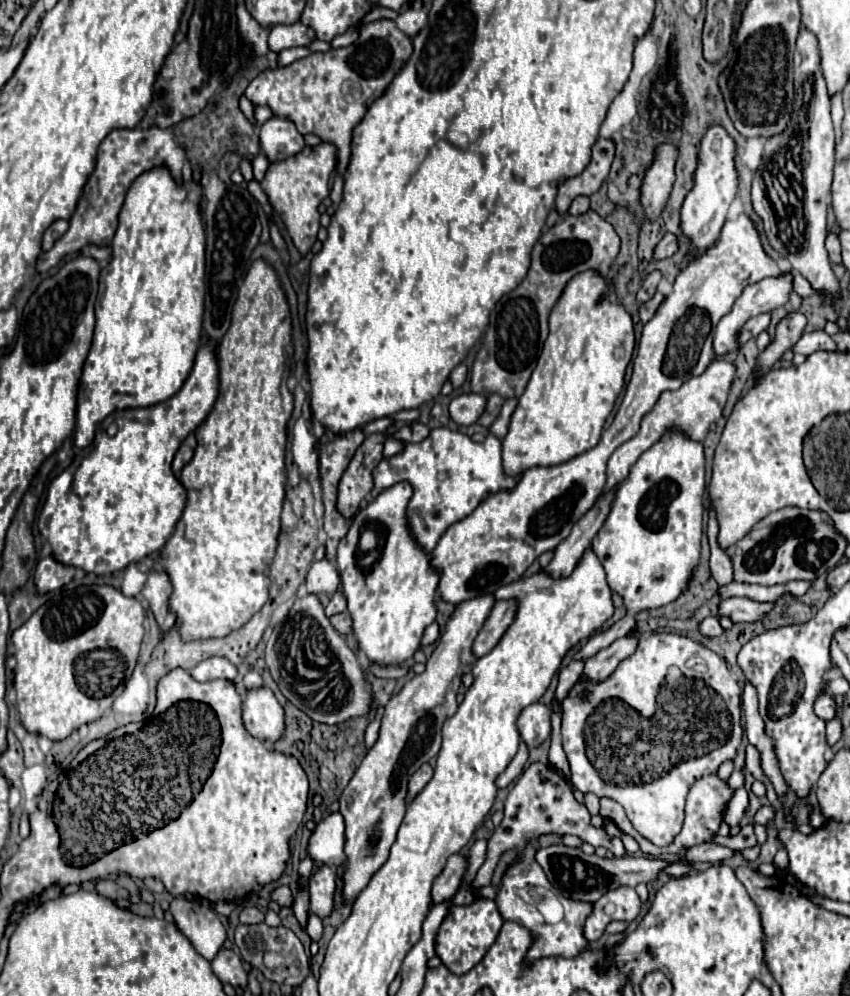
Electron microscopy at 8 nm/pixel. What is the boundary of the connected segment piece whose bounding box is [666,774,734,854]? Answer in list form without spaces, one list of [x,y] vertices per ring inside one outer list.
[[[716,774],[698,778],[692,784],[692,788],[690,788],[690,792],[686,796],[686,808],[684,808],[686,818],[684,818],[684,826],[682,826],[680,834],[674,838],[674,842],[666,848],[666,852],[678,854],[678,852],[682,852],[682,850],[686,850],[686,848],[690,848],[694,844],[712,840],[712,836],[718,832],[718,828],[722,824],[722,814],[724,814],[724,808],[726,808],[728,800],[732,798],[732,794],[734,794],[734,790],[730,790],[728,784],[724,780],[720,780]]]

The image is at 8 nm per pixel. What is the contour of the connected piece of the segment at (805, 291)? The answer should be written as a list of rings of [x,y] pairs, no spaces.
[[[794,274],[794,292],[800,294],[802,298],[816,294],[816,290],[810,286],[810,282],[802,274]]]

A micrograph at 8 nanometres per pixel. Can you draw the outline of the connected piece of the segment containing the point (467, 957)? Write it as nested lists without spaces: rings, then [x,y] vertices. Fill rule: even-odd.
[[[478,896],[468,906],[450,906],[448,916],[442,920],[436,932],[436,956],[456,976],[470,972],[484,958],[486,950],[494,944],[494,938],[498,936],[502,922],[504,920],[496,908],[496,902],[488,898]]]

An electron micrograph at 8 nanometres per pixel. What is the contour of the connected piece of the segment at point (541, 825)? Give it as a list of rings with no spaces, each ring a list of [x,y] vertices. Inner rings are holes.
[[[534,762],[530,764],[520,780],[514,784],[514,788],[510,790],[506,804],[504,804],[504,820],[498,826],[498,832],[494,830],[492,838],[488,840],[488,852],[486,852],[486,860],[480,866],[476,878],[472,880],[472,890],[478,892],[480,888],[488,886],[492,880],[492,872],[496,868],[498,858],[510,850],[510,848],[524,848],[526,842],[530,838],[538,838],[542,834],[574,834],[580,836],[584,842],[592,844],[592,846],[604,846],[608,848],[616,858],[626,854],[626,848],[622,844],[620,838],[612,838],[604,832],[604,828],[594,828],[590,826],[590,814],[588,808],[584,804],[578,804],[572,796],[572,790],[568,786],[568,782],[564,780],[564,776],[560,776],[550,764],[542,764],[542,762]]]

